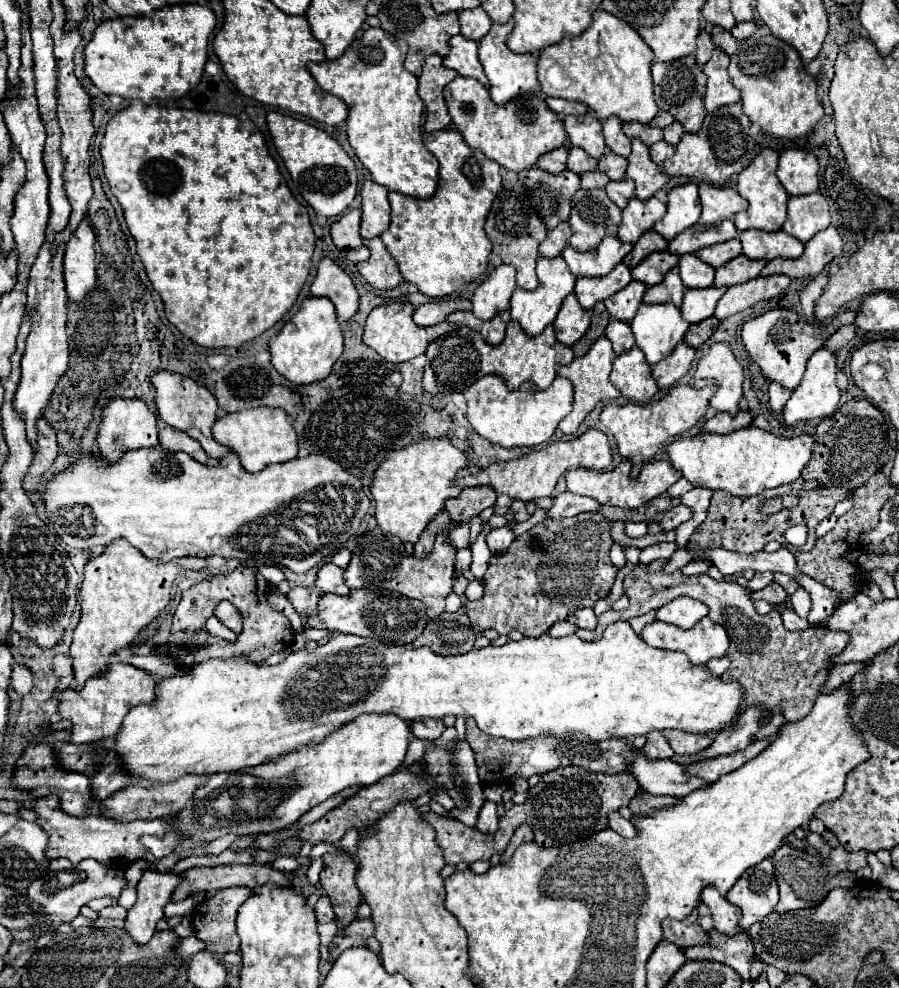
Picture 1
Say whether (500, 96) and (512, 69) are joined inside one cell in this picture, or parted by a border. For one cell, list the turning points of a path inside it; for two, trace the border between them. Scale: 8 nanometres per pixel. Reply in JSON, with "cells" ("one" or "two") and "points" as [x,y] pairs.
{"cells":"one","points":[[507,83]]}

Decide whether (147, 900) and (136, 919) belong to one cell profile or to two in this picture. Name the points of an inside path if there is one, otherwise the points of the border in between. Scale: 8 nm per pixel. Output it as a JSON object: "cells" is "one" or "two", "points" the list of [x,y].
{"cells":"one","points":[[142,910]]}

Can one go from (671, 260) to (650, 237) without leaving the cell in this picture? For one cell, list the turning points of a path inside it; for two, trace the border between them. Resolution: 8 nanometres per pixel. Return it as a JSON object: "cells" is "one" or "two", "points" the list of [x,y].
{"cells":"two","points":[[631,270],[651,254],[667,250]]}

